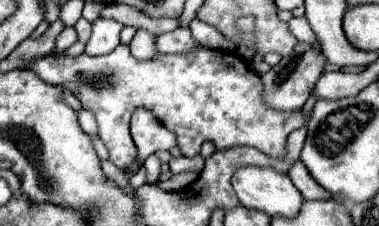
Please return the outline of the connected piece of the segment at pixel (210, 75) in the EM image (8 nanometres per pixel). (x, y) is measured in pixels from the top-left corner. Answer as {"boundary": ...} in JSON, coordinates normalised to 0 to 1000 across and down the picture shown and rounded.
{"boundary":[[[317,190],[296,235],[237,252],[227,235],[179,252],[169,235],[132,235],[74,279],[116,367],[185,394],[222,482],[243,491],[259,544],[259,606],[285,659],[285,704],[338,748],[354,730],[359,650],[338,580],[343,509],[359,473],[396,482],[449,580],[470,606],[475,668],[496,686],[528,677],[538,624],[559,624],[570,668],[607,650],[675,650],[707,686],[744,686],[765,580],[797,562],[807,535],[792,491],[776,509],[739,509],[707,491],[686,438],[686,341],[623,235],[517,208],[496,235],[422,243],[396,279],[348,261],[338,199]]]}

